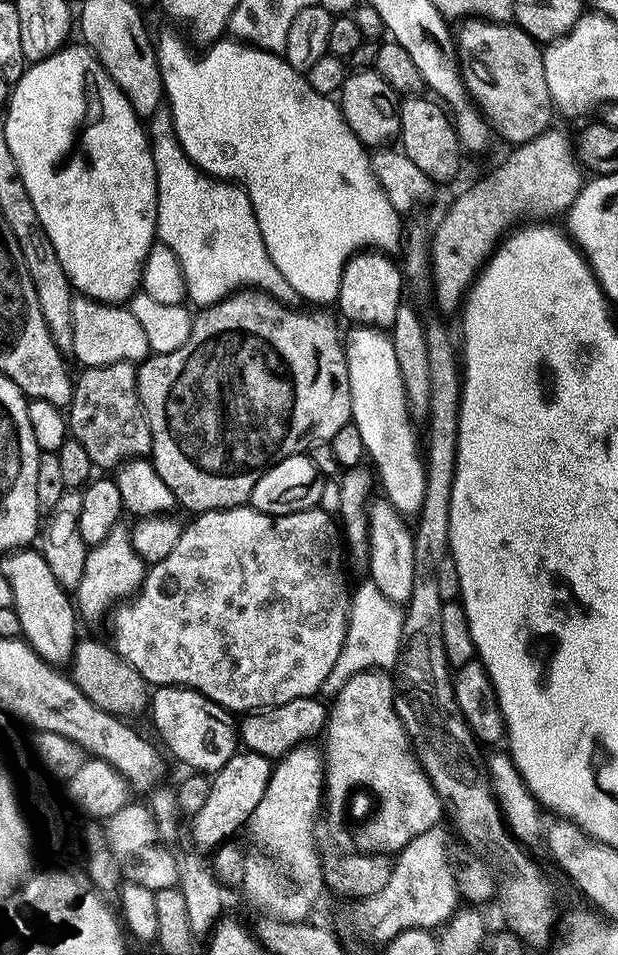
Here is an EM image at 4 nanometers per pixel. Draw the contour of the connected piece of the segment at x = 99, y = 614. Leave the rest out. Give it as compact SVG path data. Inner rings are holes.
M117 522L102 542L89 547L82 582L74 589L74 604L79 615L88 620L100 620L104 615L107 617L117 605L140 591L145 571L146 563L135 552L129 529Z

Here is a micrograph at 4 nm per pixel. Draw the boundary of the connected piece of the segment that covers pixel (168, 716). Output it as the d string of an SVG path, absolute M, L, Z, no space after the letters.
M157 687L150 696L151 712L169 750L197 773L215 774L238 751L238 724L233 713L193 688Z

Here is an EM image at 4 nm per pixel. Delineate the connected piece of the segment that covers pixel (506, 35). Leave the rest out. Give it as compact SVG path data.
M472 18L461 23L460 26L460 32L458 28L458 67L464 78L464 87L467 95L471 99L472 96L476 99L475 107L488 120L491 129L495 133L497 131L502 139L509 140L509 145L512 146L530 142L538 138L538 134L548 131L553 123L554 105L550 86L546 86L546 70L541 45L512 22L489 22L483 18Z

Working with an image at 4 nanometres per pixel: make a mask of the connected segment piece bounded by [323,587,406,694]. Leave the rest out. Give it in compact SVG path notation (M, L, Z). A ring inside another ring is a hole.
M369 587L367 591L368 596L351 597L346 642L342 646L342 654L338 654L338 662L334 662L334 670L330 670L326 678L323 686L325 693L340 692L346 686L346 682L359 672L392 670L397 667L402 641L406 636L401 609L381 596L377 588Z

